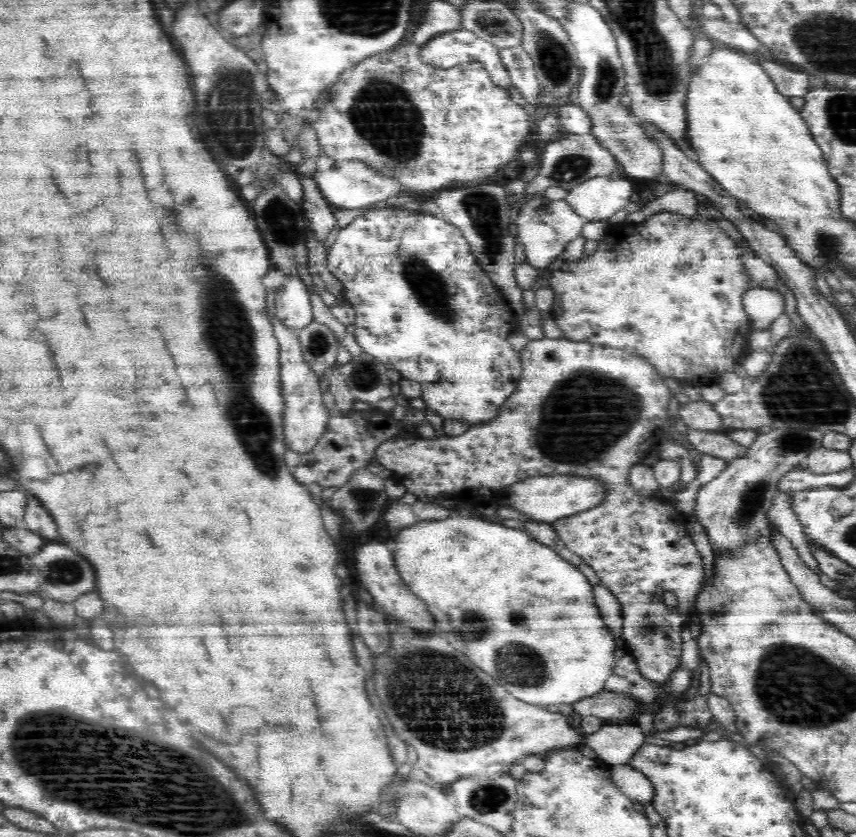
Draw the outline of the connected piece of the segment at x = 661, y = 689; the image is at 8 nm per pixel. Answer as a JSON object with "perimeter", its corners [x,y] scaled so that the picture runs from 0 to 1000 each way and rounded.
{"perimeter":[[[718,773],[718,796],[715,799],[715,805],[706,812],[706,820],[701,820],[701,829],[723,829],[728,834],[735,834],[732,839],[739,841],[739,849],[734,852],[728,863],[732,866],[748,867],[748,855],[761,855],[763,859],[766,855],[771,855],[780,843],[786,846],[791,858],[801,855],[804,849],[797,845],[797,841],[804,839],[804,832],[801,827],[808,822],[808,812],[811,812],[810,803],[797,791],[792,792],[780,808],[776,811],[776,815],[765,815],[752,806],[746,796],[743,793],[743,786],[738,780],[735,780],[731,773]]]}

